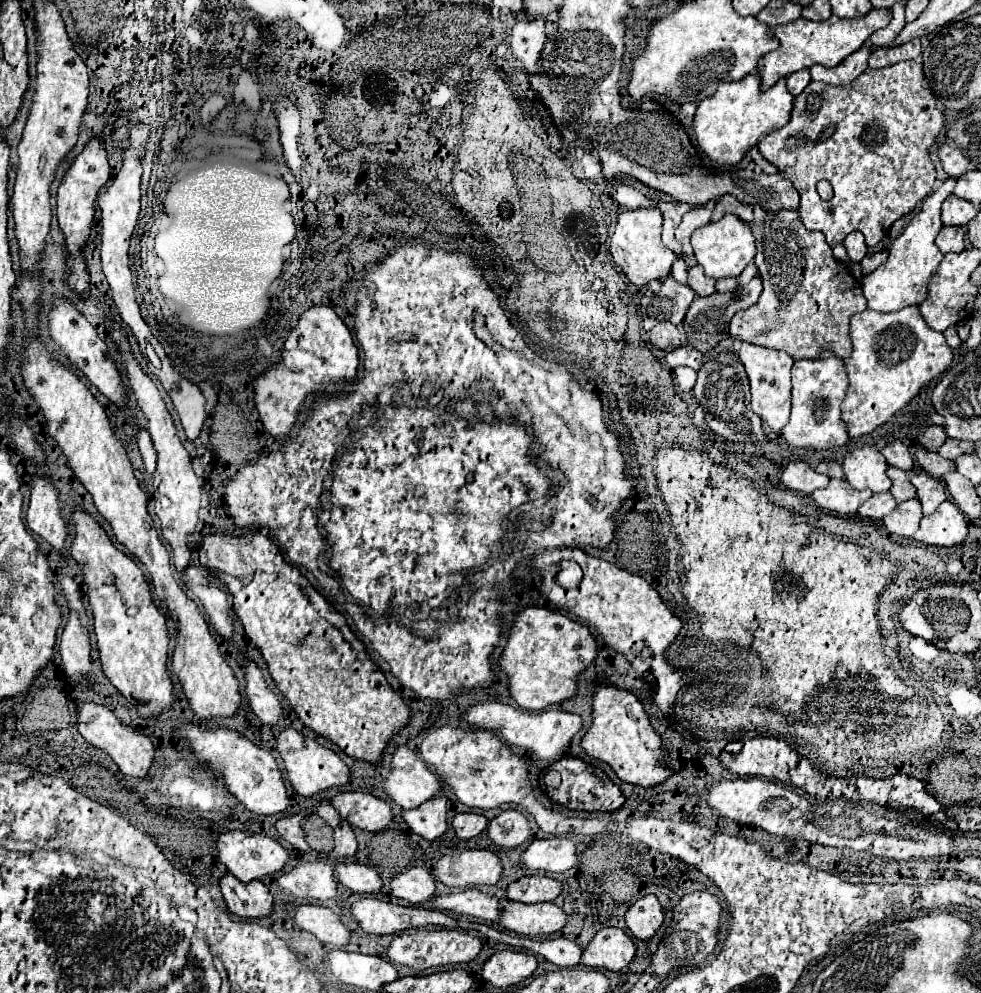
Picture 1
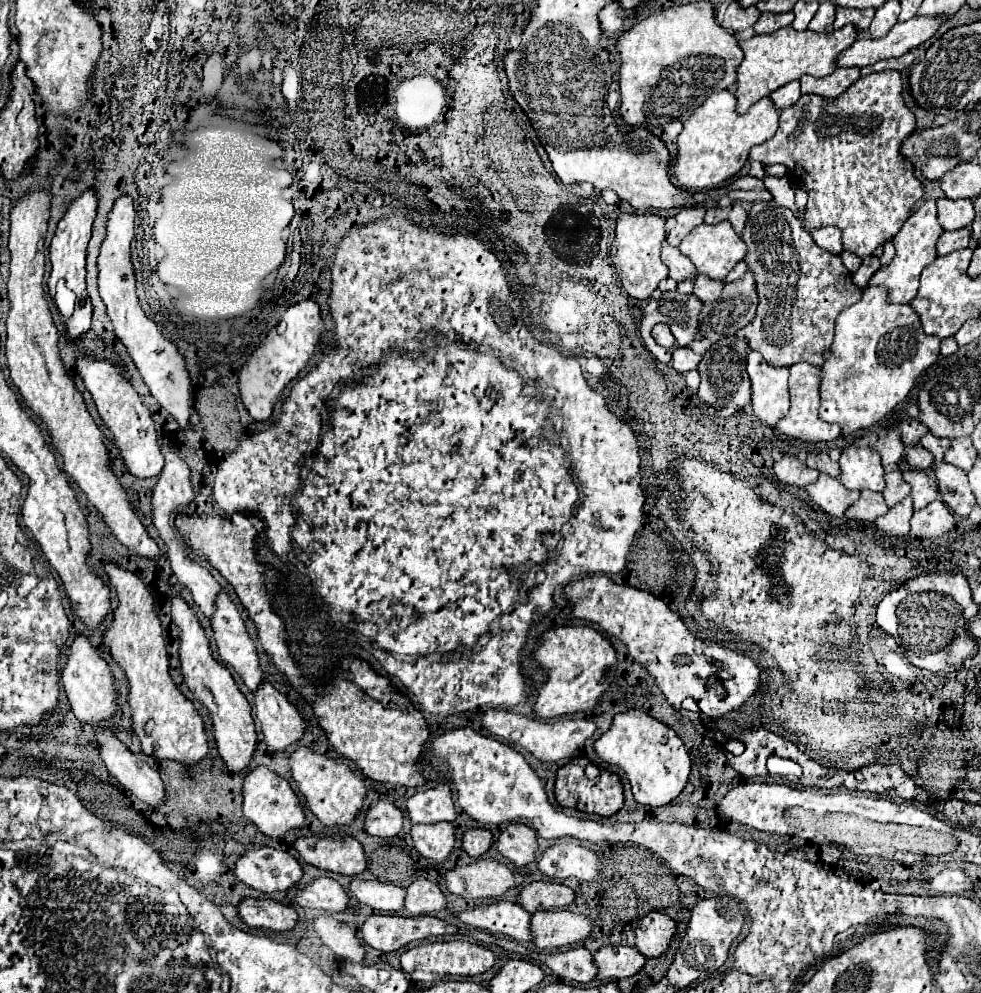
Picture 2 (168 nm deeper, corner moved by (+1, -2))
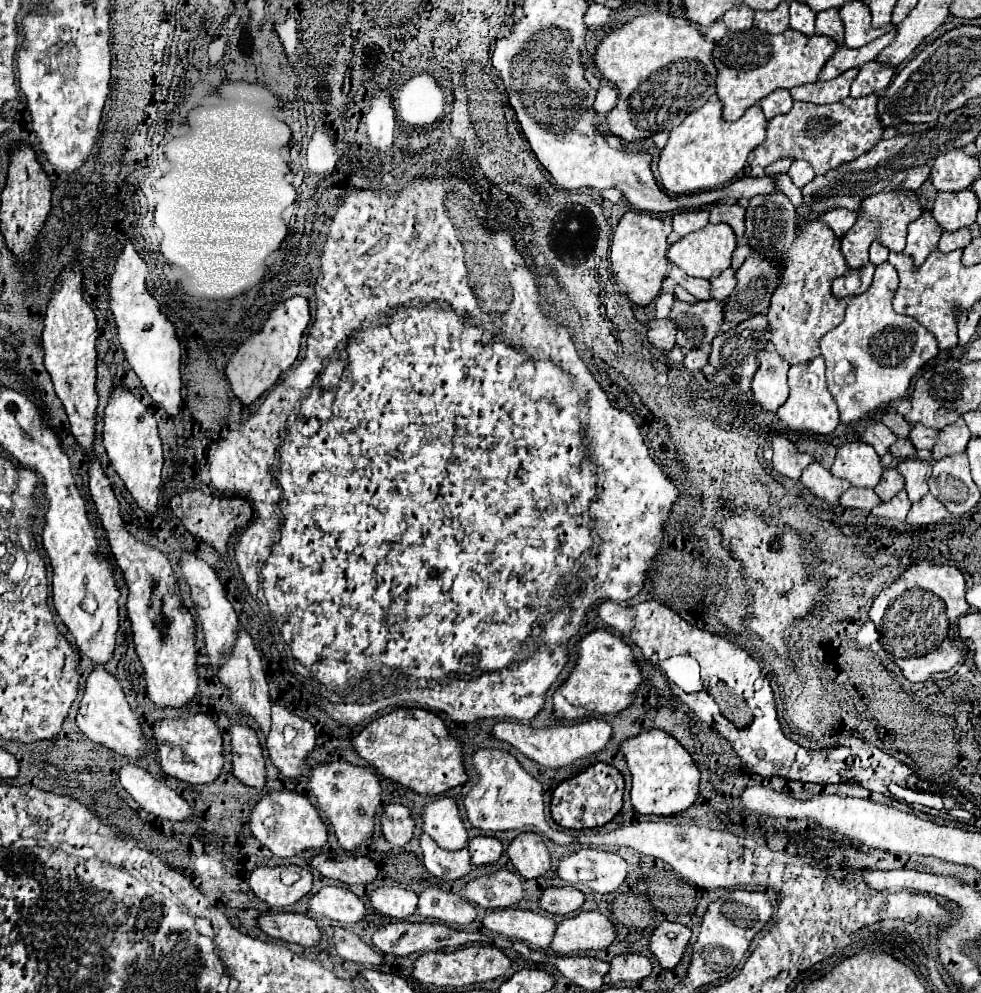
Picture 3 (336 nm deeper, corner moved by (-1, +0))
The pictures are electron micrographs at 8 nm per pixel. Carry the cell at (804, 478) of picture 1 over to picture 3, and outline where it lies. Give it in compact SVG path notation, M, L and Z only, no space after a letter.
M776 438L772 442L772 450L774 450L774 458L772 458L772 468L782 474L788 476L792 480L798 480L802 476L802 470L814 462L814 458L810 454L802 454L796 450L796 446L786 440L786 438Z

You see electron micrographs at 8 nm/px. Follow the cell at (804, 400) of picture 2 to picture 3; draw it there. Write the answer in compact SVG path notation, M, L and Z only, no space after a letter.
M818 356L814 360L790 366L788 372L788 384L790 384L790 398L784 406L778 408L778 418L792 430L810 430L814 434L830 434L838 424L838 408L832 400L828 388L826 388L826 376L824 376L824 360Z

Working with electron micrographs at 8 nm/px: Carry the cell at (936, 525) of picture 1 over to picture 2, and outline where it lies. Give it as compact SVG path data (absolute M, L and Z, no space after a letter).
M942 500L930 502L926 508L914 512L910 520L910 534L918 538L942 536L954 528L954 518Z

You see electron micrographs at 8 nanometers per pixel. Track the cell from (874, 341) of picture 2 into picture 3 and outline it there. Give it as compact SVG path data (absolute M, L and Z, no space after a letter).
M886 260L886 262L876 266L876 274L874 274L872 286L864 294L852 296L848 300L844 322L838 328L834 328L832 332L828 332L820 340L820 352L822 352L822 358L826 362L828 390L830 390L832 398L838 404L840 420L844 424L850 424L850 422L856 422L860 418L866 418L870 412L874 412L882 404L896 402L896 400L904 398L908 388L910 388L910 382L912 382L914 374L928 360L932 360L938 354L938 340L924 326L916 324L916 320L912 316L896 314L896 310L892 306L892 298L894 298L896 290L898 290L898 272Z

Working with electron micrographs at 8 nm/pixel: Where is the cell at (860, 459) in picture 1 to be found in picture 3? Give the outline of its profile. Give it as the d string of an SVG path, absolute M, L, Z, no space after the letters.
M864 442L844 444L832 464L836 478L848 480L852 486L876 488L882 478L882 466L876 450Z

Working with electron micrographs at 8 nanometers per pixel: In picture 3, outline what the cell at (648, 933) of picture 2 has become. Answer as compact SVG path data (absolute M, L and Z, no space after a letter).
M664 920L660 926L654 928L650 936L650 952L656 956L662 968L672 970L680 962L684 948L690 940L690 934L692 932L688 926L668 920Z

